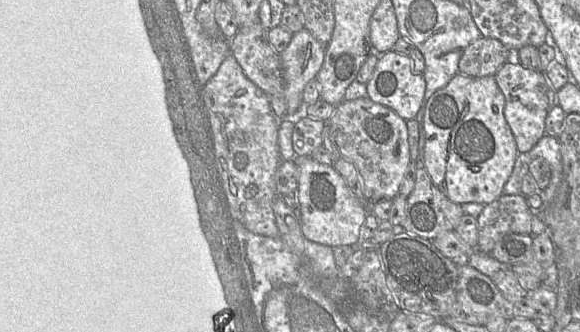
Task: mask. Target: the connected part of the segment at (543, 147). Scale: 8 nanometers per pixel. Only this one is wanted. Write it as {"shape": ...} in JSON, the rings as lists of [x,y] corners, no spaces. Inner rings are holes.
{"shape":[[[545,134],[528,154],[520,157],[520,160],[523,161],[522,168],[524,168],[524,174],[529,173],[528,165],[536,158],[545,159],[551,168],[550,184],[546,189],[540,190],[540,198],[542,200],[542,209],[540,212],[543,213],[551,204],[563,178],[561,151],[558,139]]]}

